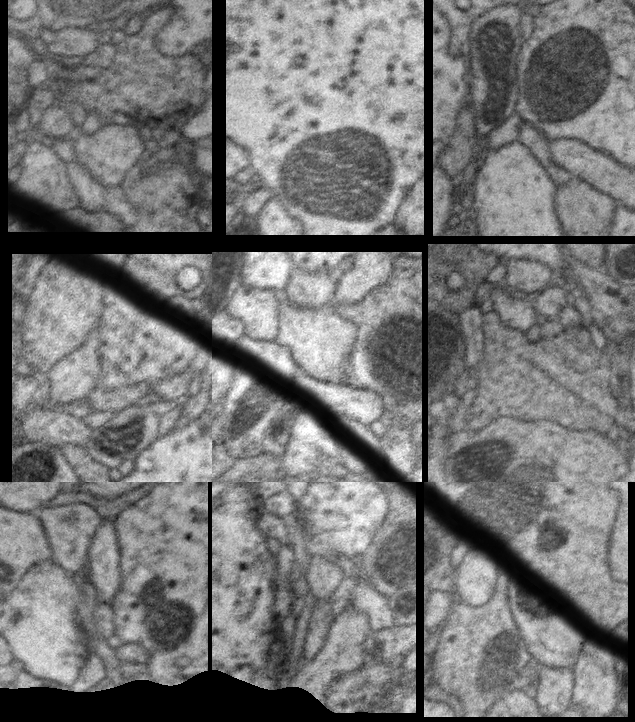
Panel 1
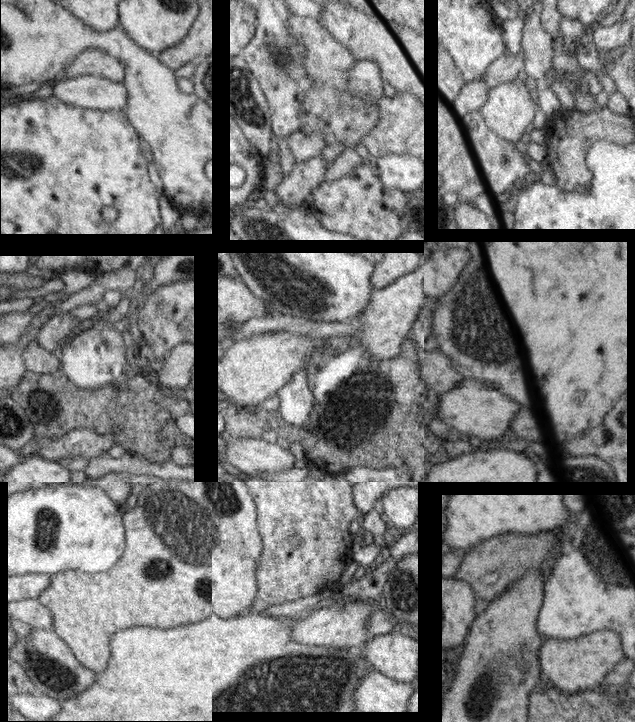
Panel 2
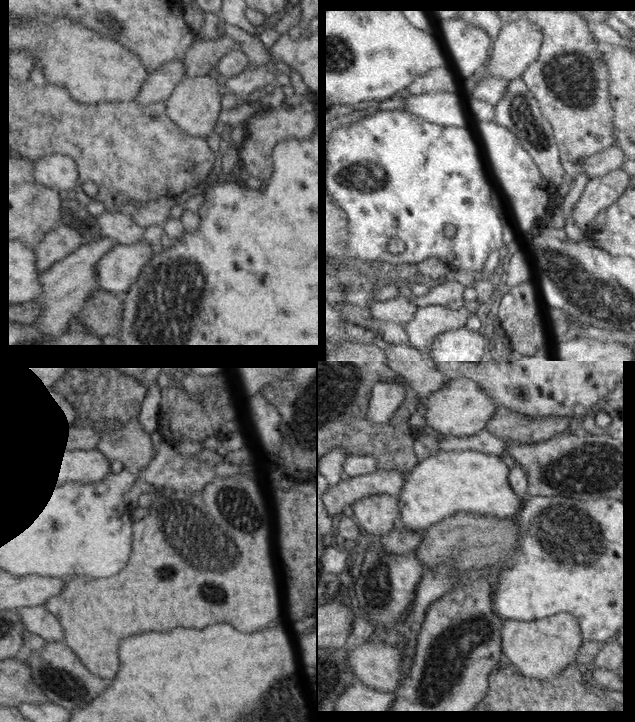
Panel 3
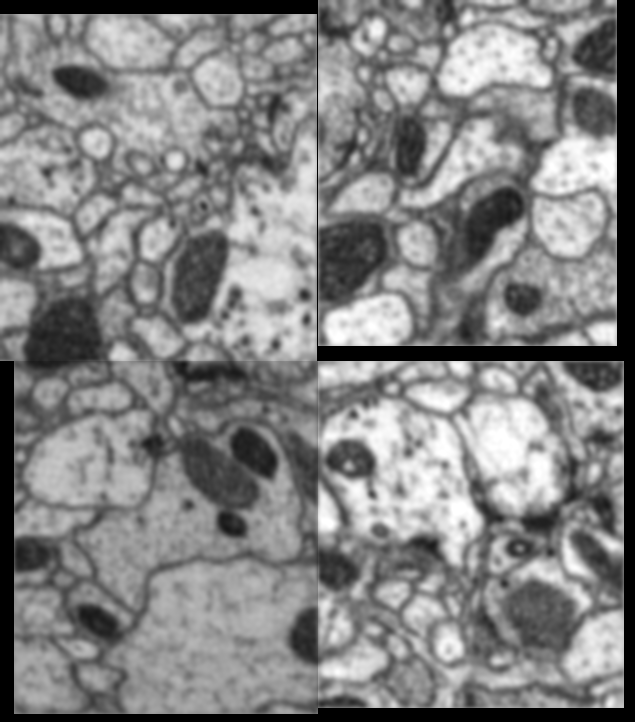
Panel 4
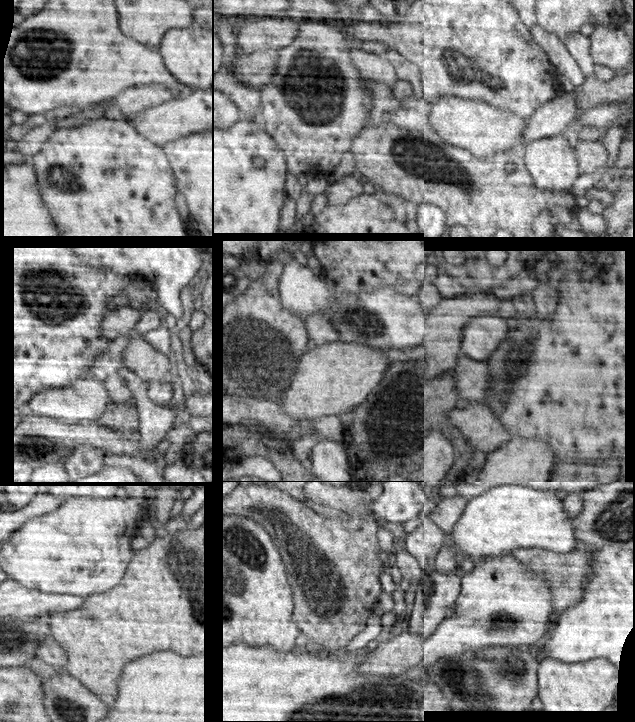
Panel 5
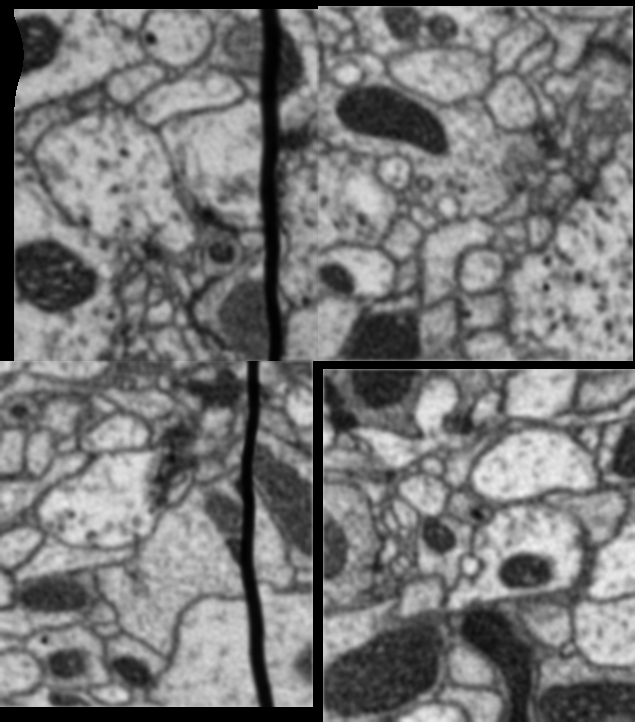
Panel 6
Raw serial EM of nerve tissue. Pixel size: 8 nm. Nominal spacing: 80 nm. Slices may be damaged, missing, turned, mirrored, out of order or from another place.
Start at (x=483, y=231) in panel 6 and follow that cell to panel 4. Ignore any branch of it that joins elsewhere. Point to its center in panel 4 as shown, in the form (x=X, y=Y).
(x=113, y=250)

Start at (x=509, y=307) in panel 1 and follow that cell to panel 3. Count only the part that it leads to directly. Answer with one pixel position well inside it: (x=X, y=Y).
(x=381, y=482)

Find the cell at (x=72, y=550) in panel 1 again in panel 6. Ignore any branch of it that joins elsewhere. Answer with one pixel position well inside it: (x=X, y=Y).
(x=126, y=88)

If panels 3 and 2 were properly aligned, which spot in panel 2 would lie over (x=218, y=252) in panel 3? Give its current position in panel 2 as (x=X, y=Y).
(x=517, y=272)

